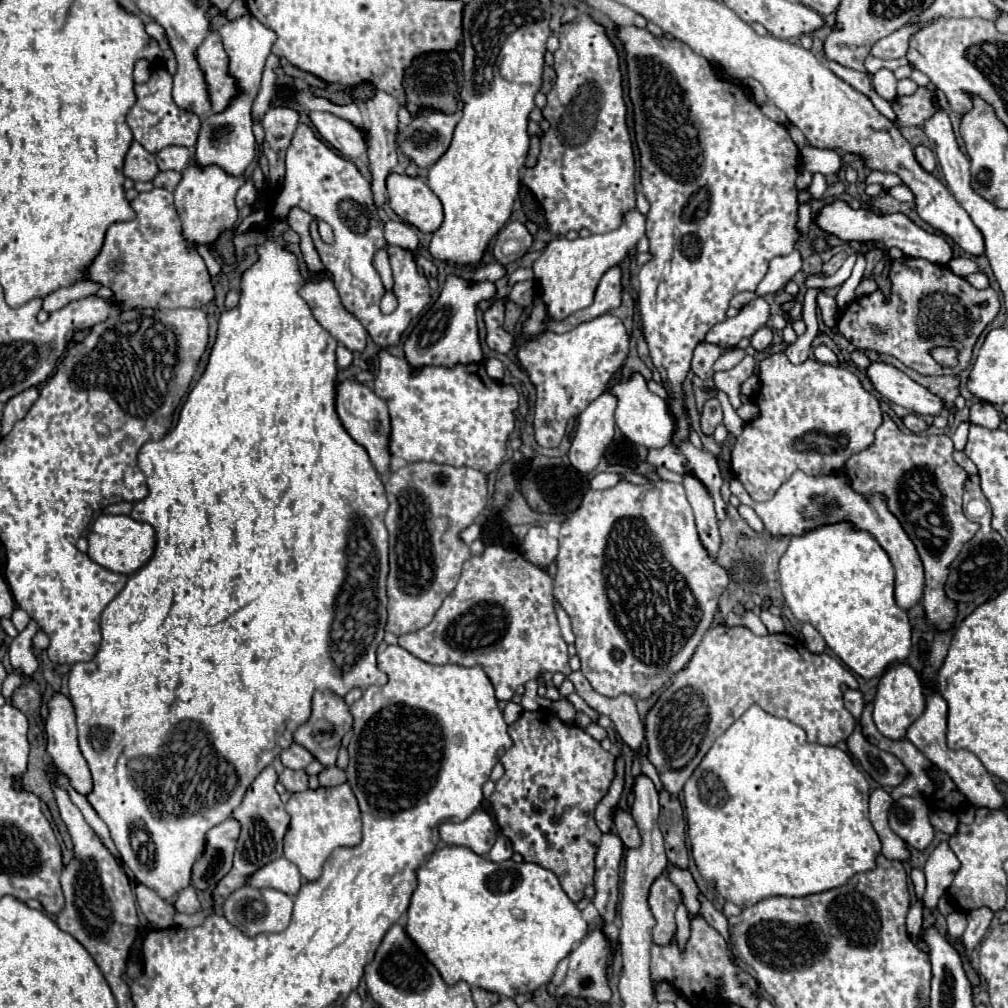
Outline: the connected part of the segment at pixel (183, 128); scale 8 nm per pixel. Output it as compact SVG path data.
M156 66L151 74L151 80L147 84L137 84L135 86L135 94L137 94L137 102L135 106L129 110L127 114L127 124L133 132L133 138L151 154L159 152L165 146L195 146L195 136L199 134L199 120L195 114L181 110L172 96L173 78L163 68Z

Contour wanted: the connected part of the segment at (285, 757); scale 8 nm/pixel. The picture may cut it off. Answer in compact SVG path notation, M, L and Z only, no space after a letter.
M291 744L287 750L281 752L281 762L285 768L291 770L305 770L311 764L313 756L299 744Z

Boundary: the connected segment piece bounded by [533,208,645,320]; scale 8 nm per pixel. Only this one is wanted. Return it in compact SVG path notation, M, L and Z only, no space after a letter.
M633 208L623 214L623 224L609 234L593 234L589 238L577 238L569 242L567 238L555 238L547 244L543 254L533 262L535 280L543 288L543 302L555 320L565 320L571 312L583 310L591 304L595 288L601 276L623 262L631 248L645 236L645 216Z

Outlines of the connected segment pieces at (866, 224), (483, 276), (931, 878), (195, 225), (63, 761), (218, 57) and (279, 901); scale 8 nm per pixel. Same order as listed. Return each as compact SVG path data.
M835 200L833 204L823 206L823 210L821 210L821 214L817 216L815 222L817 222L817 226L823 232L833 234L833 236L837 236L843 242L849 242L849 240L859 240L859 242L883 240L885 246L889 246L889 248L897 246L909 258L923 258L923 260L929 260L933 264L947 264L953 258L951 246L947 244L947 240L943 236L929 234L929 232L921 230L905 214L889 214L889 216L883 216L883 214L873 212L873 210L863 210L863 208L853 210L845 202Z
M498 262L482 265L478 268L475 274L471 277L475 281L497 281L506 275L506 270L503 265Z
M941 842L929 856L923 872L927 878L927 890L923 896L923 926L933 924L933 910L937 908L937 900L947 892L951 886L955 872L959 870L959 860L949 848L949 842Z
M195 160L181 172L181 182L175 188L175 210L183 222L183 234L189 244L211 244L223 230L229 230L237 222L235 194L243 186L243 178L227 174L223 168L211 164L201 166Z
M55 694L49 702L49 714L47 714L47 722L45 722L45 730L47 730L47 754L53 758L57 770L69 780L71 788L83 796L89 796L93 790L93 780L91 780L91 772L87 766L87 760L83 758L79 744L77 744L77 726L75 726L75 712L73 712L73 704L67 696L63 694Z
M211 32L201 44L197 56L203 66L203 74L207 76L207 86L211 88L213 110L223 112L239 94L239 90L237 80L229 74L229 56L223 50L221 36L217 32Z
M251 886L237 888L223 904L223 916L237 926L247 936L257 936L261 932L283 932L291 922L293 898L279 890L259 890Z

